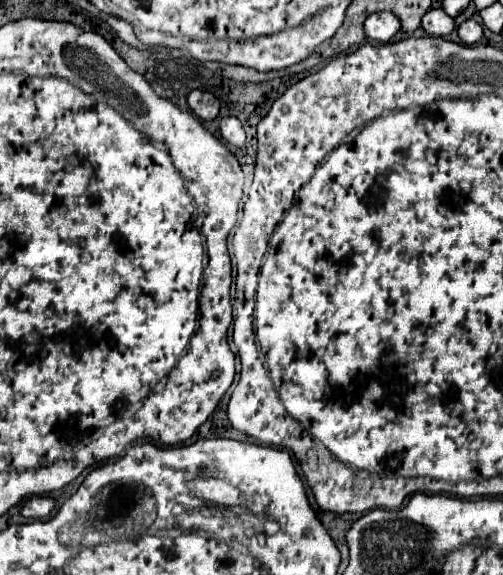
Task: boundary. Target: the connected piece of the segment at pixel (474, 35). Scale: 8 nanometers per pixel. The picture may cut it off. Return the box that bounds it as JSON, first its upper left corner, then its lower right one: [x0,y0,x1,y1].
[457,20,483,44]

